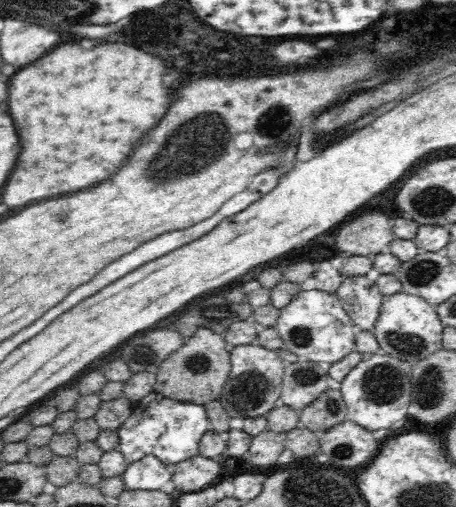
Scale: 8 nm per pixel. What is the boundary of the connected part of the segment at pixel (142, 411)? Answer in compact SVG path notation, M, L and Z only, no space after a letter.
M153 390L134 403L132 414L120 425L120 428L117 428L119 442L116 449L124 455L128 464L137 462L145 456L154 455L165 465L173 467L176 463L181 463L182 460L199 455L200 439L209 429L209 418L202 405L166 398Z

